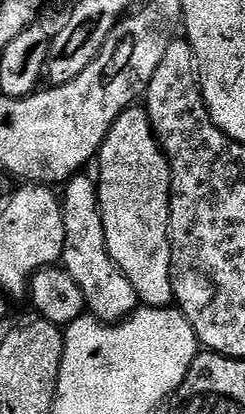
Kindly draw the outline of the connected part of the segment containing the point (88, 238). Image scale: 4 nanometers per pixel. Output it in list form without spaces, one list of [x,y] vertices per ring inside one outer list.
[[[85,176],[72,177],[63,189],[61,210],[65,242],[60,264],[69,272],[71,279],[79,283],[86,310],[105,324],[116,325],[139,308],[137,292],[135,287],[131,287],[131,279],[127,279],[127,275],[119,271],[107,251],[101,206],[97,199],[97,182],[92,176]]]

